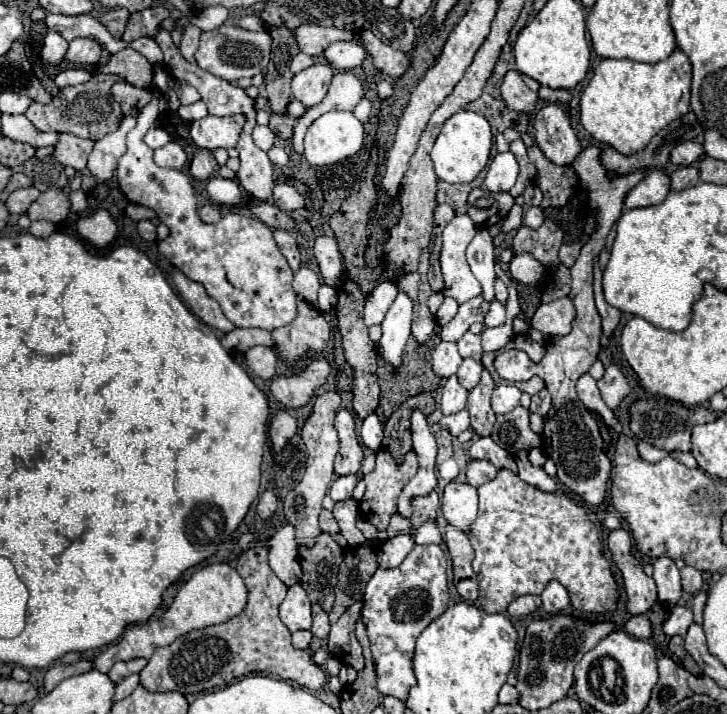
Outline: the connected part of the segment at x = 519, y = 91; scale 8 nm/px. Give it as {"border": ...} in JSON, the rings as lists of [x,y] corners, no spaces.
{"border":[[[509,70],[505,74],[503,84],[501,84],[501,96],[511,110],[525,112],[525,114],[529,114],[535,108],[535,102],[537,102],[537,92],[533,92],[523,82],[523,78],[517,70]]]}

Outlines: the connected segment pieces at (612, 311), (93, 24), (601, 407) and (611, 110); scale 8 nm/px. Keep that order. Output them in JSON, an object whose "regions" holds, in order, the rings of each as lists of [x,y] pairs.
{"regions":[[[[595,266],[595,304],[597,304],[597,312],[601,316],[601,326],[603,326],[603,336],[601,336],[601,344],[603,348],[609,346],[609,336],[615,332],[615,328],[619,326],[619,320],[621,320],[621,312],[617,308],[611,308],[605,298],[603,298],[603,292],[601,292],[601,286],[599,286],[599,266]]],[[[47,13],[44,22],[48,28],[59,32],[67,42],[75,40],[75,38],[95,38],[111,54],[129,46],[127,42],[123,42],[119,38],[113,38],[107,32],[107,28],[97,18],[93,18],[91,14],[63,16],[63,14]]],[[[583,374],[577,380],[577,394],[587,410],[599,414],[607,426],[619,434],[622,433],[623,428],[620,422],[614,416],[613,411],[603,402],[601,392],[597,388],[597,382],[589,374]]],[[[675,50],[667,60],[657,64],[607,58],[601,60],[583,90],[579,120],[597,142],[615,148],[623,156],[631,156],[645,148],[661,128],[689,112],[689,88],[691,62],[681,50]]]]}

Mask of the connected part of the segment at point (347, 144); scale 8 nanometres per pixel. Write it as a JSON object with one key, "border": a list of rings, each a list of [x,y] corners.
{"border":[[[353,112],[321,114],[307,130],[304,157],[313,166],[341,162],[363,148],[363,124]]]}

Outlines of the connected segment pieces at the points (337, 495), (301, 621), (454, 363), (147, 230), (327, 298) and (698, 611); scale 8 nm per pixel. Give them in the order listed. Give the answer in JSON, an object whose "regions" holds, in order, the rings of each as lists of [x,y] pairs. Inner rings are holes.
{"regions":[[[[339,476],[333,486],[329,488],[329,494],[335,502],[341,502],[341,500],[349,500],[353,498],[353,488],[357,484],[357,476]]],[[[301,584],[289,588],[285,600],[279,606],[279,616],[291,632],[311,628],[311,602]]],[[[441,342],[433,350],[433,372],[441,378],[449,378],[457,372],[457,368],[461,366],[461,360],[463,358],[459,356],[455,342]]],[[[141,220],[141,222],[137,222],[137,230],[139,230],[139,236],[143,238],[143,240],[147,240],[147,242],[153,242],[155,240],[155,226],[149,222],[149,220]]],[[[323,284],[319,290],[319,308],[323,312],[331,312],[335,308],[335,304],[337,304],[337,292],[331,286]]],[[[699,592],[699,594],[693,598],[693,622],[695,622],[695,624],[701,624],[701,622],[703,622],[705,600],[707,600],[707,592]]]]}

